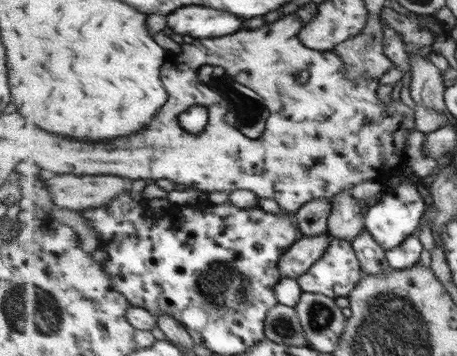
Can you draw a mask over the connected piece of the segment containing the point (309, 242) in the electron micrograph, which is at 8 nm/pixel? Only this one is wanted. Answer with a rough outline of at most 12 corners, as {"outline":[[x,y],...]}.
{"outline":[[304,236],[280,262],[298,279],[327,253],[333,238]]}

